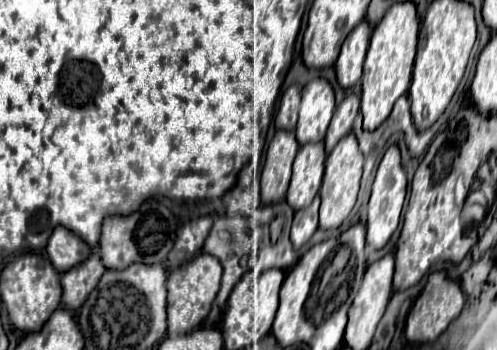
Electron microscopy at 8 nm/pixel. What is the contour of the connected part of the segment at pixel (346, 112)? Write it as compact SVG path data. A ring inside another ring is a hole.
M349 94L337 108L335 108L335 114L333 114L333 120L331 120L331 126L327 130L327 138L325 138L325 150L327 154L333 150L333 146L351 132L351 126L353 126L353 120L359 112L359 96L355 94Z

